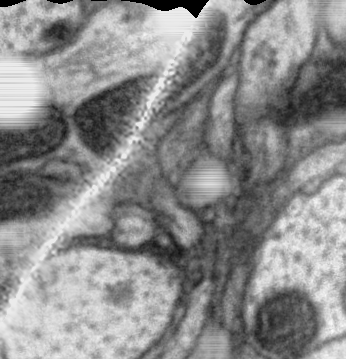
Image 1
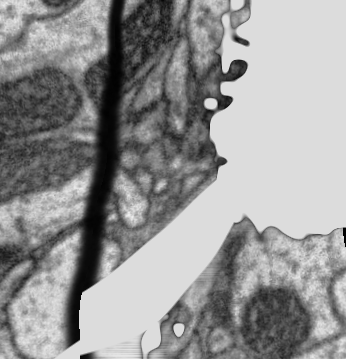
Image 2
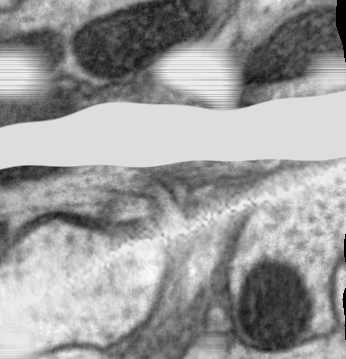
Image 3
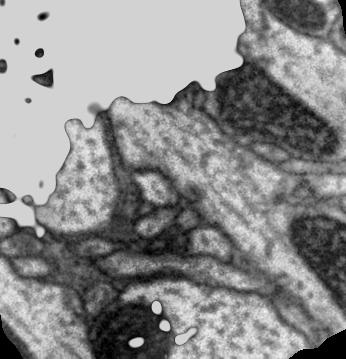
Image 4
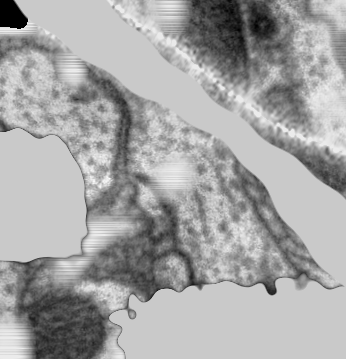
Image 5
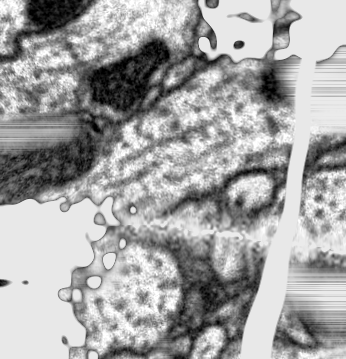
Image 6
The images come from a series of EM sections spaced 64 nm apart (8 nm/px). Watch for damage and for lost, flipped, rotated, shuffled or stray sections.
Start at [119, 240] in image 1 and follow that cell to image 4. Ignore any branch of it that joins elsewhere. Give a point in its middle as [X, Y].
[156, 189]

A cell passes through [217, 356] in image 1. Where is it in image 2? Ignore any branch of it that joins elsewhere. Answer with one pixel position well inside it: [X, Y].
[221, 339]

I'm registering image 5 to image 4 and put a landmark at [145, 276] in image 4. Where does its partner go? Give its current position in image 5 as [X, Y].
[104, 274]

